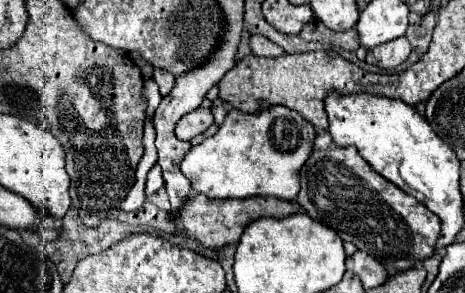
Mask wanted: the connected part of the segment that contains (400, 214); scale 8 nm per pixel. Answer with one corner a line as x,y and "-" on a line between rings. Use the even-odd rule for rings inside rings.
328,132
316,136
314,152
302,168
298,204
314,220
320,220
328,228
334,226
342,240
354,242
358,250
376,256
376,260
386,262
396,270
408,270
412,268
412,262
430,258
442,228
440,218
422,202
372,170
354,146
340,148
332,144

